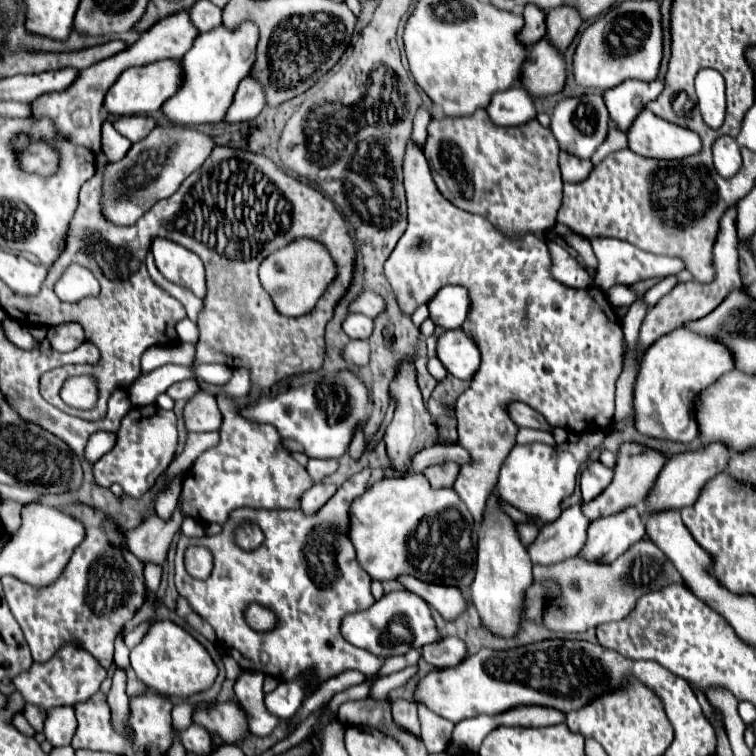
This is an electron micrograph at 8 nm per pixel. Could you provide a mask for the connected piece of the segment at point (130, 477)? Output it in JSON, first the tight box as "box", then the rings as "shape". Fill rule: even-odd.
{"box":[94,404,178,498],"shape":[[[156,404],[132,408],[124,416],[116,436],[116,446],[94,464],[96,482],[106,488],[112,484],[120,484],[124,494],[142,498],[174,458],[178,444],[178,418],[172,410],[162,410]]]}

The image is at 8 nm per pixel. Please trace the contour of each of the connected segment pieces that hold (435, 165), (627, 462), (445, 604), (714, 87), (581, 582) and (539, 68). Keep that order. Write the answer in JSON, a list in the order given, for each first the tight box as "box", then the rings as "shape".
[{"box":[424,110,562,238],"shape":[[[476,110],[472,116],[462,118],[436,118],[428,124],[428,140],[424,144],[424,156],[430,164],[430,172],[438,190],[458,208],[478,214],[502,232],[504,236],[518,238],[524,234],[550,232],[556,224],[556,212],[562,204],[562,180],[558,168],[558,142],[550,128],[544,128],[538,120],[530,120],[520,126],[496,126],[486,116],[486,110]]]},{"box":[582,444,666,520],"shape":[[[622,444],[620,452],[618,452],[618,462],[614,468],[614,480],[610,482],[610,486],[600,496],[596,496],[590,502],[584,502],[582,512],[586,514],[588,520],[598,520],[604,516],[618,514],[618,512],[626,510],[628,506],[638,506],[648,496],[648,492],[650,492],[658,472],[662,470],[664,462],[666,462],[666,458],[660,452],[648,450],[644,446],[638,446],[638,444]]]},{"box":[398,576,468,622],"shape":[[[400,576],[398,578],[402,586],[424,600],[440,612],[440,616],[446,622],[454,622],[458,616],[462,616],[468,610],[468,598],[462,594],[460,588],[456,586],[444,586],[444,584],[428,584],[422,580],[416,580],[412,576]]]},{"box":[696,68,726,128],"shape":[[[704,68],[696,76],[696,96],[704,122],[710,128],[720,128],[726,112],[726,94],[724,94],[724,78],[720,72],[712,68]]]},{"box":[534,538,682,632],"shape":[[[646,538],[630,546],[612,564],[588,564],[586,560],[574,556],[570,560],[564,560],[562,564],[534,566],[534,582],[544,584],[546,580],[554,582],[560,588],[560,596],[556,596],[554,600],[546,600],[542,616],[542,626],[552,632],[584,632],[604,622],[622,620],[622,616],[630,614],[630,608],[634,608],[638,596],[646,594],[648,588],[662,588],[662,584],[670,584],[670,580],[682,582],[670,560],[666,560],[666,556]]]},{"box":[520,38,566,96],"shape":[[[542,38],[538,44],[528,48],[528,58],[522,64],[520,84],[532,96],[552,96],[564,88],[566,66],[558,50]]]}]

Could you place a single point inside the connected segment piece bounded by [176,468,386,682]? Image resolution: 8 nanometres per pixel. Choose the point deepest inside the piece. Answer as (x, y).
(309, 600)

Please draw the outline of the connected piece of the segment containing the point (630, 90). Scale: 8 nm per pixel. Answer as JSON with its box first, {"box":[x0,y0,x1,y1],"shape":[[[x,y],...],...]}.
{"box":[604,80,662,132],"shape":[[[626,80],[618,84],[618,88],[610,88],[604,92],[604,104],[618,130],[626,132],[634,122],[634,118],[640,114],[640,110],[648,102],[658,98],[660,92],[662,92],[662,80],[652,82]]]}

